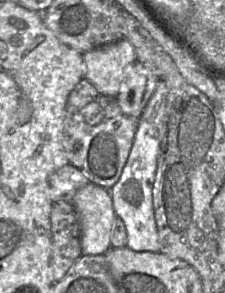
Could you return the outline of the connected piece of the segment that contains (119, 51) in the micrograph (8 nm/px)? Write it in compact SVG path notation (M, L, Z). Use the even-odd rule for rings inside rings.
M127 39L81 54L85 63L85 78L101 94L115 98L126 73L137 60L135 49Z

